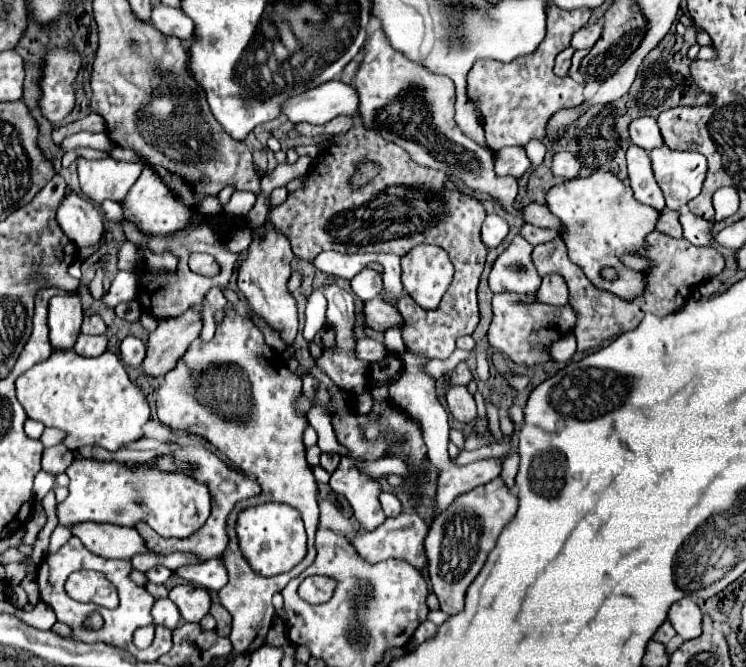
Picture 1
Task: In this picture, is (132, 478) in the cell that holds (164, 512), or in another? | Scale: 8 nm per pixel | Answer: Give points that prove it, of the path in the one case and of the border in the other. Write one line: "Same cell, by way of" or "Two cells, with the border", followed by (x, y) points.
Same cell, by way of (151, 493)

